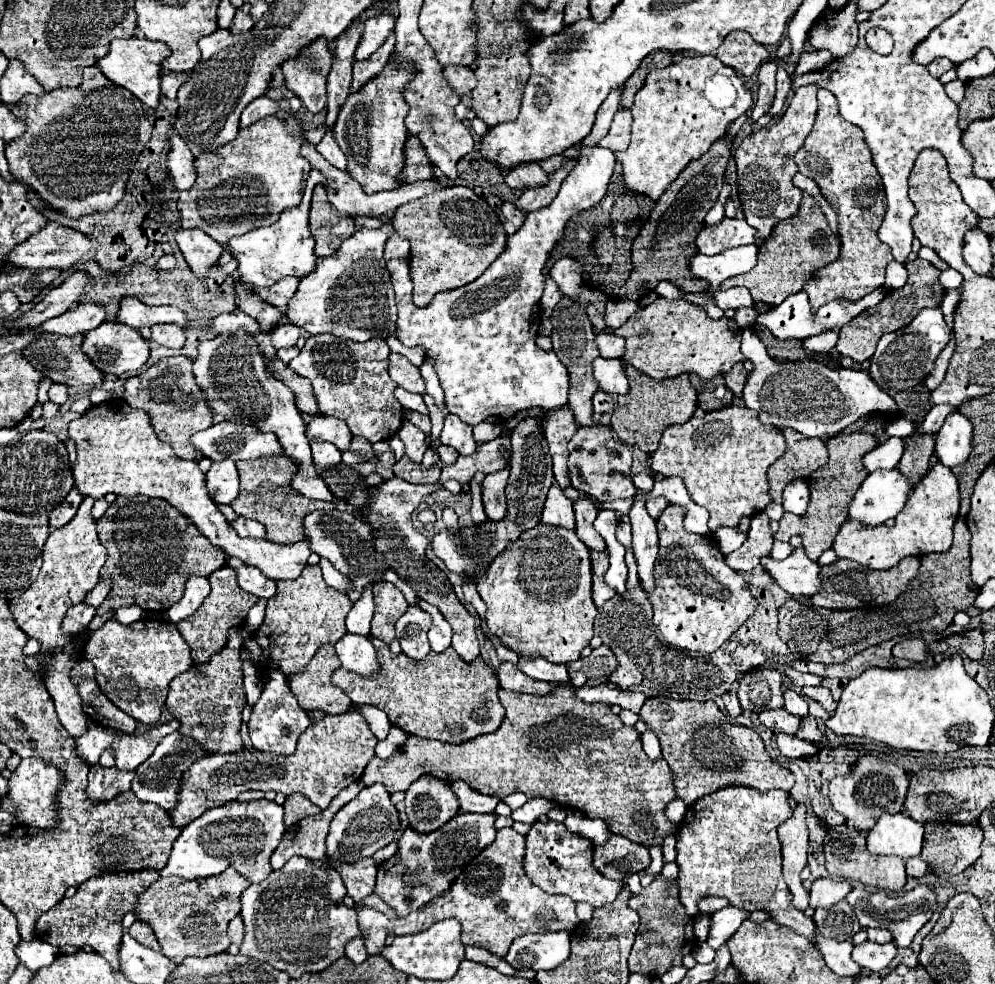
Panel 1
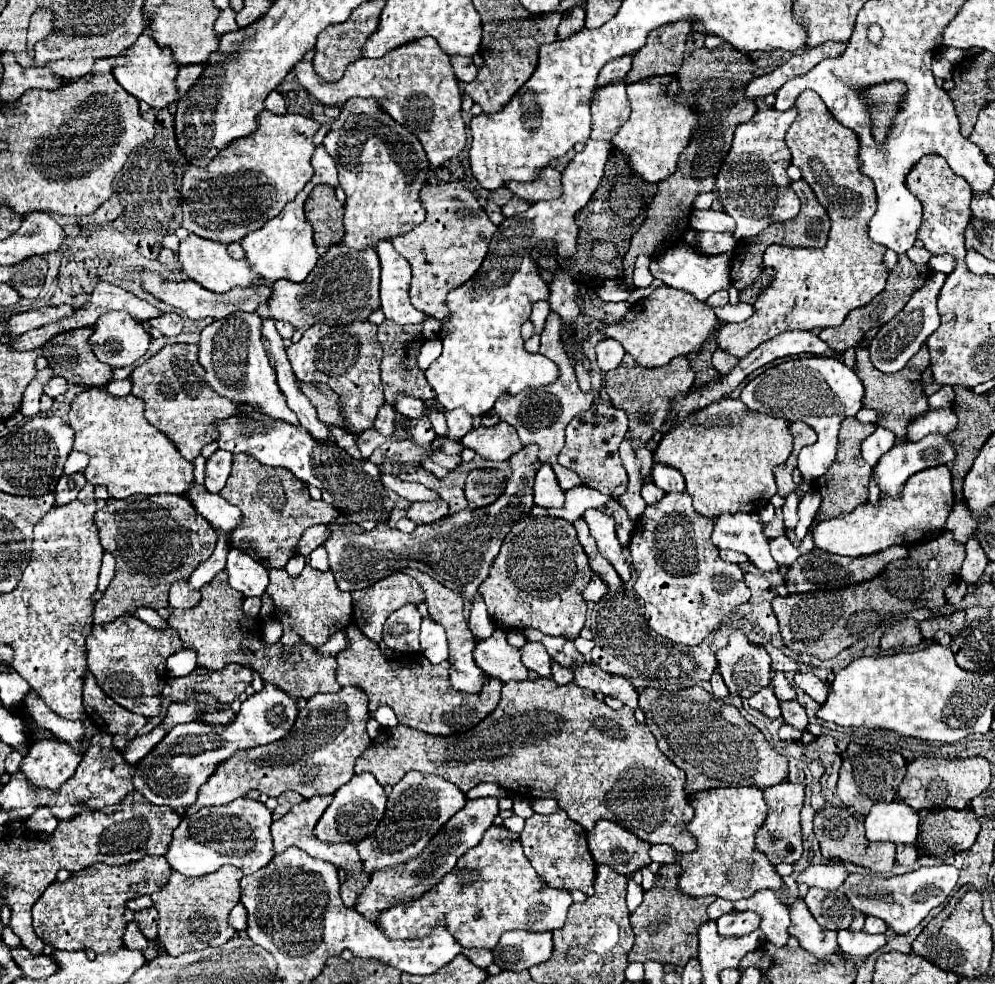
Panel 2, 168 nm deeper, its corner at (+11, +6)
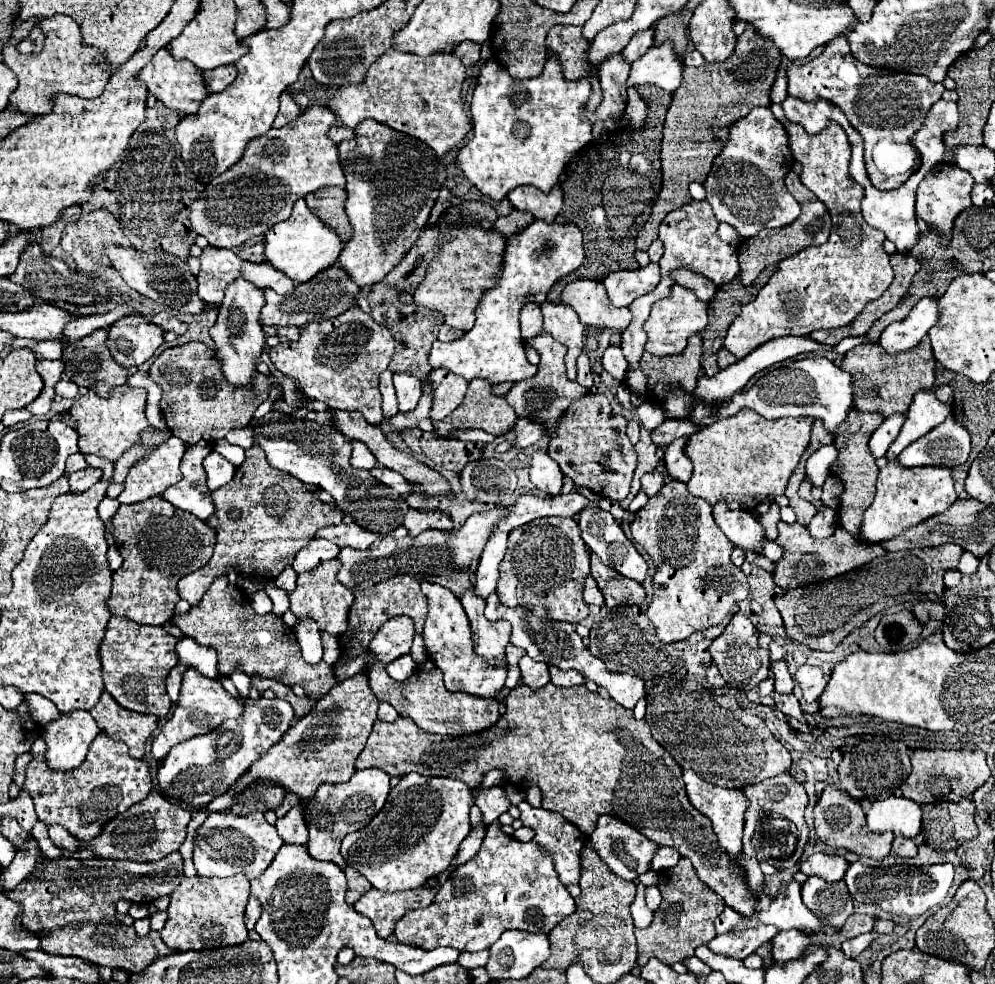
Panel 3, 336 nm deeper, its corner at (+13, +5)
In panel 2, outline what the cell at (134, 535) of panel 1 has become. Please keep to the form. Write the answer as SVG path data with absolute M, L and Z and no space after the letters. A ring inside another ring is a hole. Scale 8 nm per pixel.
M134 494L124 500L108 498L106 506L94 514L94 522L98 526L100 544L106 552L116 558L116 576L106 588L104 596L94 604L94 624L106 624L124 612L132 612L140 606L146 608L168 608L168 590L174 582L184 582L194 572L198 564L210 558L214 552L218 534L216 530L194 510L190 500L174 494Z

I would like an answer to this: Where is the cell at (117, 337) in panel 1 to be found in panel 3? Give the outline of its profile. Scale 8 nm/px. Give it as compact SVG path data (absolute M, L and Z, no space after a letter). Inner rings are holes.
M142 315L122 317L116 325L110 327L108 347L114 359L126 369L140 367L162 343L164 331Z

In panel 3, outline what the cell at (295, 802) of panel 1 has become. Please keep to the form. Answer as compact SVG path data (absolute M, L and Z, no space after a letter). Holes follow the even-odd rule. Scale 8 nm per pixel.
M288 793L288 795L284 797L284 803L282 803L274 813L276 813L278 817L284 817L284 815L286 815L294 805L298 805L298 803L300 803L300 797L294 795L294 793Z

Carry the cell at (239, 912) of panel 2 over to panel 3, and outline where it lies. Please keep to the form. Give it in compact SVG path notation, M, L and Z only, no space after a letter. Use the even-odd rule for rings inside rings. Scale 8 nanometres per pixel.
M250 897L248 901L248 907L246 907L246 927L248 929L254 929L256 921L260 919L260 913L262 913L262 905L256 897Z

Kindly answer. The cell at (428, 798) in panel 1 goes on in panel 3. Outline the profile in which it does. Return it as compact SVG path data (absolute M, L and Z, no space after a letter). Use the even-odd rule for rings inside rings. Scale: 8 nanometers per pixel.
M408 773L400 779L396 787L390 789L390 795L380 813L364 829L344 837L340 853L348 865L358 869L372 883L374 889L394 893L422 887L430 877L450 867L460 843L470 833L468 813L472 805L474 805L472 789L464 781L450 777L424 777L420 773Z

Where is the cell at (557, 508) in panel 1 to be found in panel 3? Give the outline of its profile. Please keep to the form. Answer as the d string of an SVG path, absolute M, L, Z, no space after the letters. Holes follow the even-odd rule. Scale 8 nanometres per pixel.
M536 451L530 461L530 481L548 495L558 495L562 489L562 471L546 451Z

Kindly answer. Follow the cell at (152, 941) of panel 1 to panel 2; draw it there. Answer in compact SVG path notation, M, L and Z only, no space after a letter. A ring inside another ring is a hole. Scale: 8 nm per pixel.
M144 908L144 910L138 910L134 912L134 922L138 924L140 932L146 936L146 940L156 940L156 908Z

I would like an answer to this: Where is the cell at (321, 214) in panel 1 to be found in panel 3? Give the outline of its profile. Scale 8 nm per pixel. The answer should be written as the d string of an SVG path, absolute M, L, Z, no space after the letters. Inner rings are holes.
M326 187L306 197L306 203L312 209L312 213L316 213L324 223L334 227L338 235L348 241L352 237L352 225L346 217L344 201L346 201L344 187Z

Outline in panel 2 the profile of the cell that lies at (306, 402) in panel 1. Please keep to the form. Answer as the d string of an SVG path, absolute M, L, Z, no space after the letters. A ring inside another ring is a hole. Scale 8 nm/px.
M298 382L302 394L308 396L308 400L314 404L318 418L324 424L336 424L336 426L344 426L342 416L338 414L338 396L322 384L314 384L314 382Z

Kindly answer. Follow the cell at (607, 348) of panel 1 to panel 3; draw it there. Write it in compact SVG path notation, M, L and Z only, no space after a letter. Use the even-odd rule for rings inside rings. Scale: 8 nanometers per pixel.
M610 345L610 347L604 351L604 355L602 355L602 367L604 367L614 379L622 381L626 369L628 369L628 363L626 363L626 359L624 359L624 355L622 355L622 349Z

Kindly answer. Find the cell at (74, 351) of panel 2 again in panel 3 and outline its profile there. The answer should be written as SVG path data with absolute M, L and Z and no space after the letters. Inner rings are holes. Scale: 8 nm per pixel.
M98 329L92 335L82 337L82 339L74 341L74 343L70 343L64 349L64 357L62 357L62 361L66 365L66 371L64 371L62 379L74 381L80 387L92 389L100 397L106 397L106 395L110 395L110 391L114 387L124 385L128 381L128 369L112 359L112 355L110 355L110 351L106 347L106 339L108 339L108 329Z

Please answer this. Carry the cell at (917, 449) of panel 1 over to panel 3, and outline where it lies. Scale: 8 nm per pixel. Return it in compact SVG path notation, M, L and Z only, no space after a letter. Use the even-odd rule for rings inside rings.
M924 335L924 339L916 347L898 355L888 355L876 343L854 347L844 355L840 365L840 369L852 375L854 407L860 411L878 411L884 417L890 417L892 413L906 413L916 391L934 385L934 367L936 359L932 355L928 335Z

